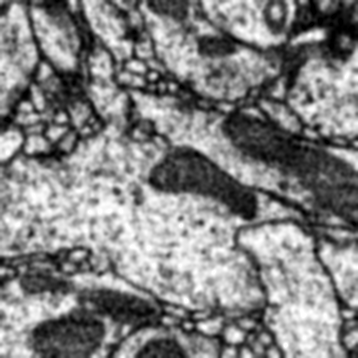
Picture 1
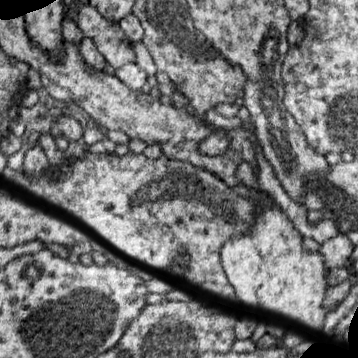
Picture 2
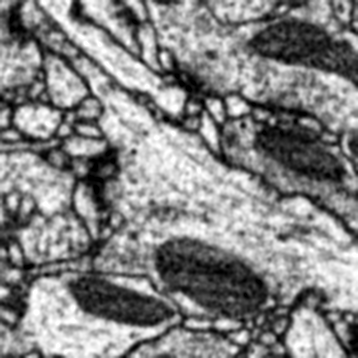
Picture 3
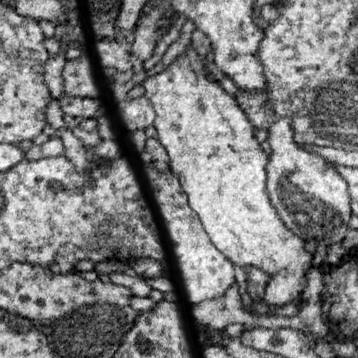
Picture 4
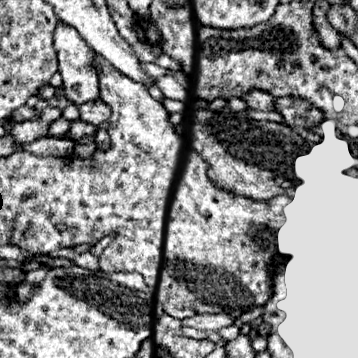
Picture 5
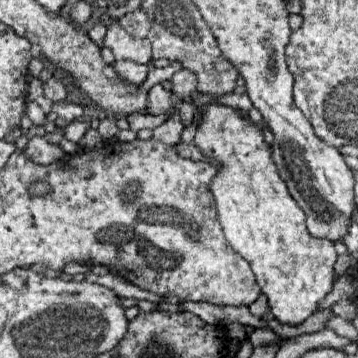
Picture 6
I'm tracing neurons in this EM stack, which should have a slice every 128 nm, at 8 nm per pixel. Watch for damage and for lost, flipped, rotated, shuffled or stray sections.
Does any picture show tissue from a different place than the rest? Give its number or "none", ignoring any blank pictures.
none

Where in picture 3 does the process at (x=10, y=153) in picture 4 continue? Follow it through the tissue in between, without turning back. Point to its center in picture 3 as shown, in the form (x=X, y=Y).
(x=37, y=120)

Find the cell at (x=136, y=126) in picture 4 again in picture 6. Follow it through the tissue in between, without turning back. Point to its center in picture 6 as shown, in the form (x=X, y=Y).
(x=160, y=102)

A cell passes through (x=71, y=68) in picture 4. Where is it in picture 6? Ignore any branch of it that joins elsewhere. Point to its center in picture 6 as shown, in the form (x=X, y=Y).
(x=55, y=89)

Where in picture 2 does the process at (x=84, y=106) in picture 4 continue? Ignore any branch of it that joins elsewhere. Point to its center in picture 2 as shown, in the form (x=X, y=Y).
(x=71, y=130)

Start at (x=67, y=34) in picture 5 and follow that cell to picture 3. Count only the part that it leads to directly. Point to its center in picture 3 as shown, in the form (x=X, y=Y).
(x=66, y=90)

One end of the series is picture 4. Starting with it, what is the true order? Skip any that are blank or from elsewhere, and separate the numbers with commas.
4, 6, 2, 1, 5, 3

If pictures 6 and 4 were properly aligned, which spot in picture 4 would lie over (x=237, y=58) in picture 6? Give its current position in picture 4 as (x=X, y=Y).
(x=221, y=62)

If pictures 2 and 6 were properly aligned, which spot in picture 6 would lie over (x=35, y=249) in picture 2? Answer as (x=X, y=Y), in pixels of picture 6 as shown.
(x=26, y=266)

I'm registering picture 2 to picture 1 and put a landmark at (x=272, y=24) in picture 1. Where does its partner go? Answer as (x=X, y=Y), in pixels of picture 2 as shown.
(x=267, y=34)

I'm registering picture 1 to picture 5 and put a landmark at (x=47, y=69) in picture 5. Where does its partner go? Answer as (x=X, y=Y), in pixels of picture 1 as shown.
(x=31, y=68)

